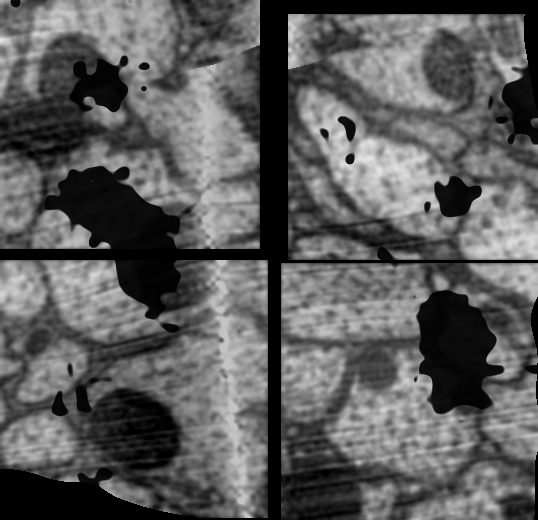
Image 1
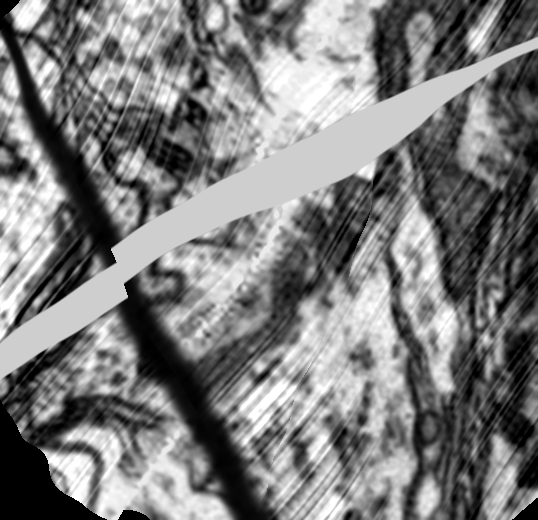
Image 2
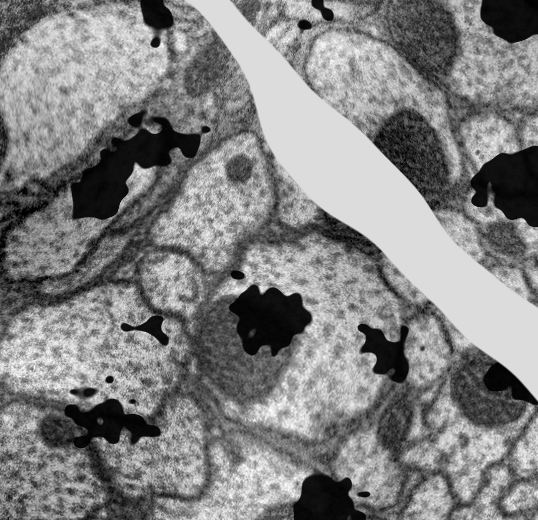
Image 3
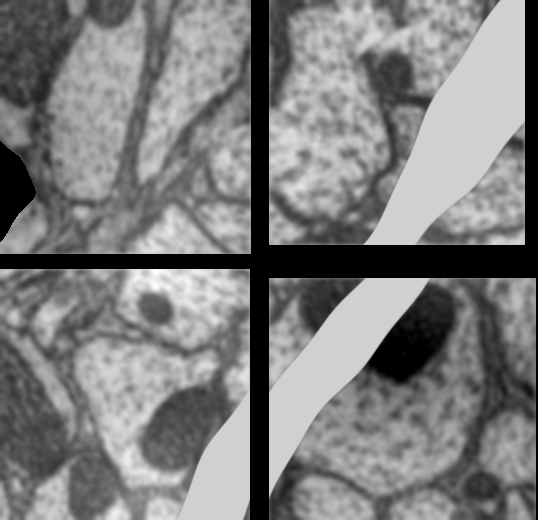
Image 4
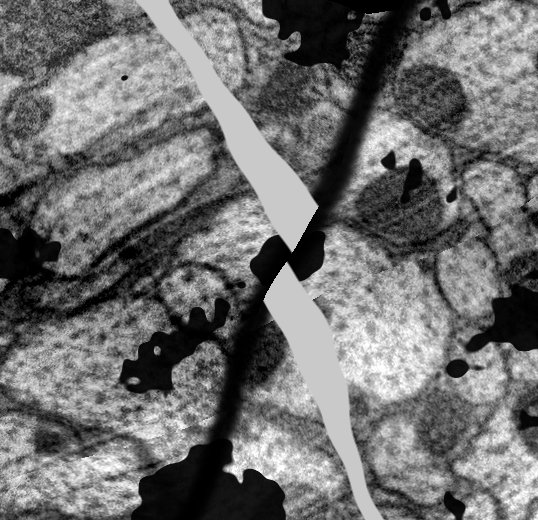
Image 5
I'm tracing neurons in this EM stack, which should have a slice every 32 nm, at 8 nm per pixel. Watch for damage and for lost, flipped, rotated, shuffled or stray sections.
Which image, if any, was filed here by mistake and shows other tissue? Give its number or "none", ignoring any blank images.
2

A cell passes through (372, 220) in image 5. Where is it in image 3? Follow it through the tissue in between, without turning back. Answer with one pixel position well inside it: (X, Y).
(378, 107)

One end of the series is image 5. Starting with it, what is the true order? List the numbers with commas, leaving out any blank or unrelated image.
5, 3, 4, 1

